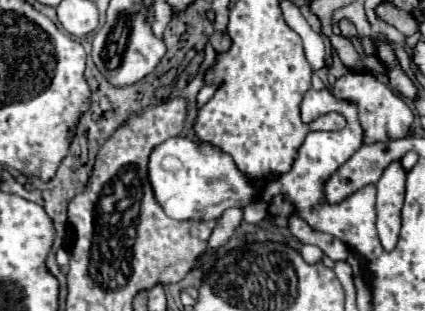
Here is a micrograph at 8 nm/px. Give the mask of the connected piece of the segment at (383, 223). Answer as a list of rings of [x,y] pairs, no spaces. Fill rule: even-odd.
[[[392,162],[376,184],[376,227],[386,251],[396,247],[401,229],[401,210],[404,203],[406,172],[400,162]]]

